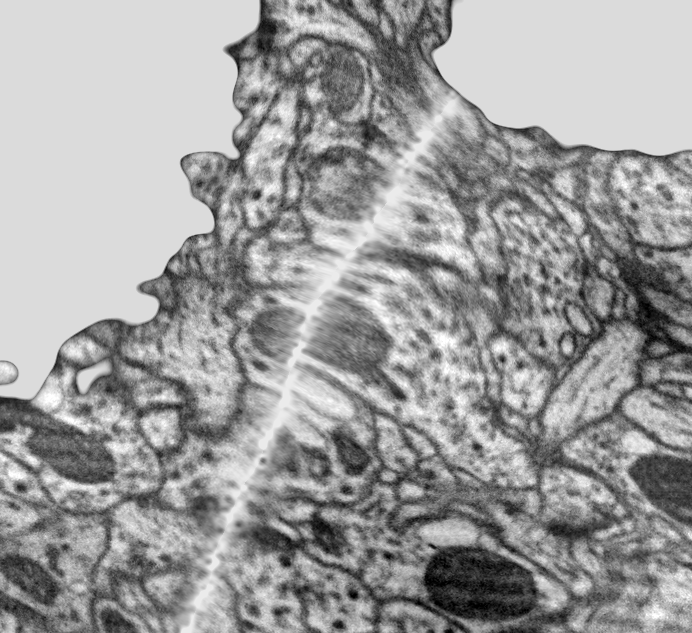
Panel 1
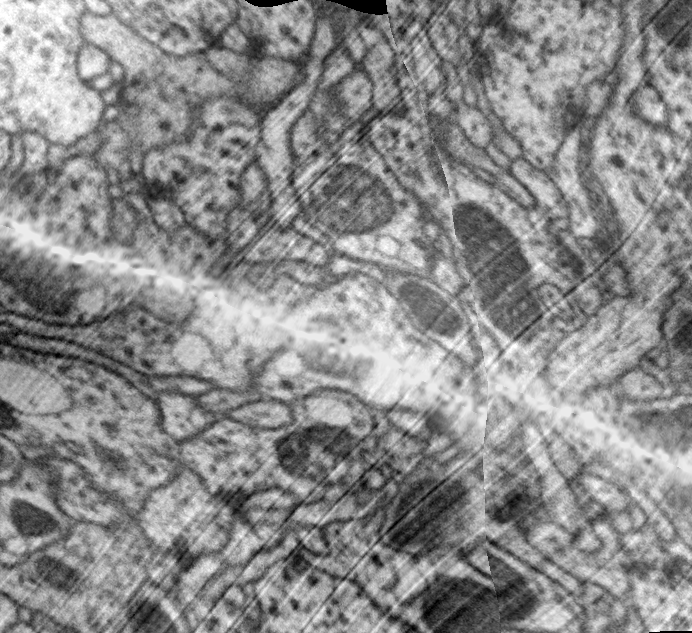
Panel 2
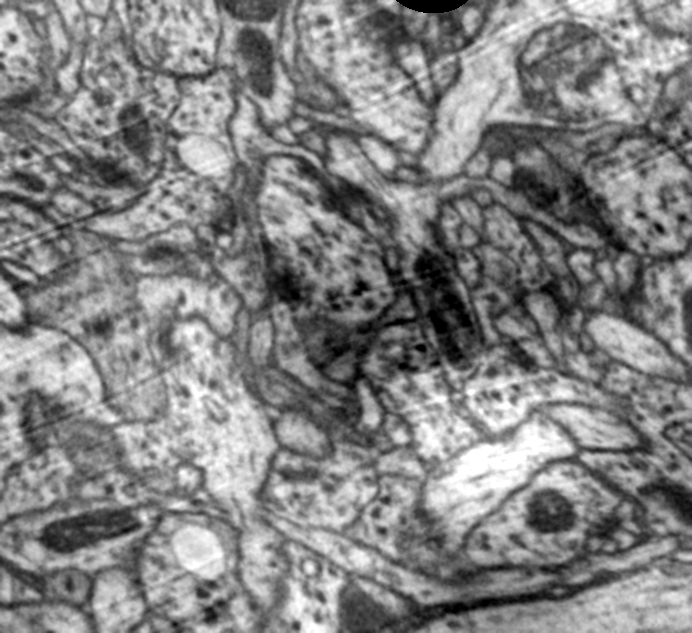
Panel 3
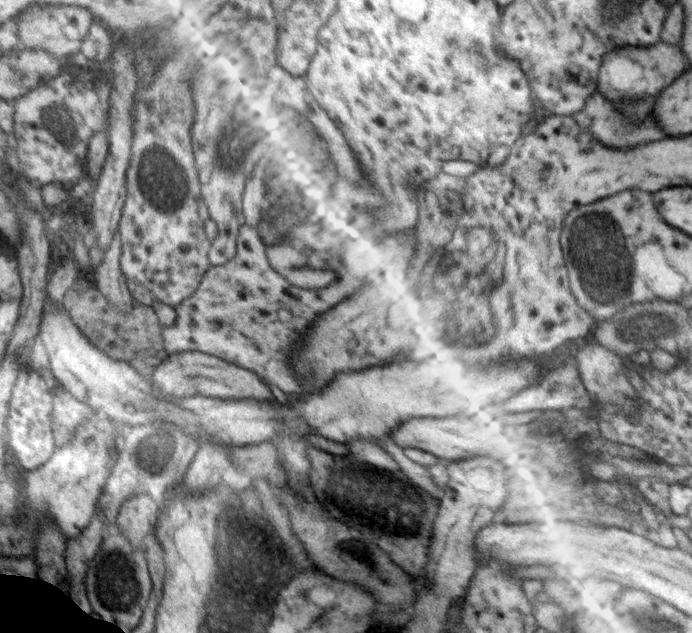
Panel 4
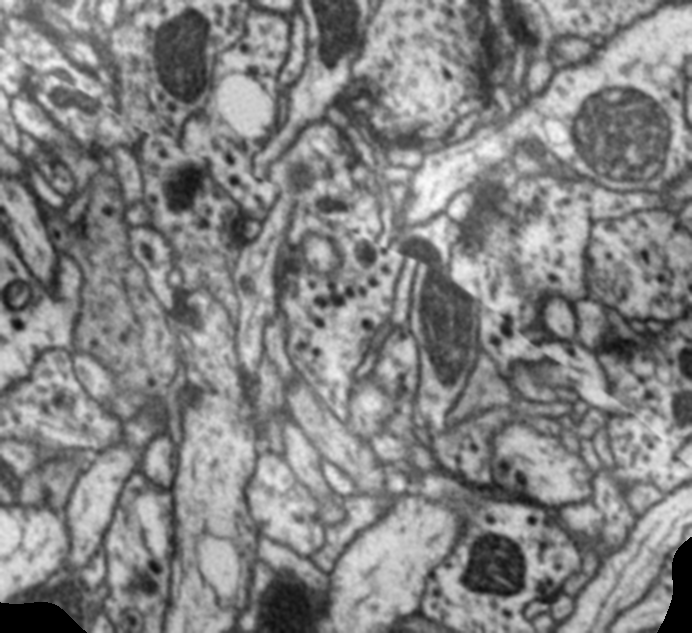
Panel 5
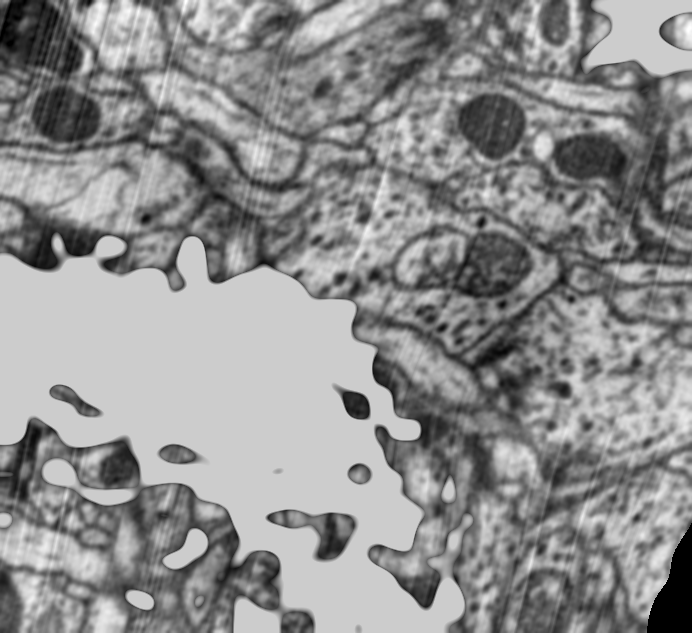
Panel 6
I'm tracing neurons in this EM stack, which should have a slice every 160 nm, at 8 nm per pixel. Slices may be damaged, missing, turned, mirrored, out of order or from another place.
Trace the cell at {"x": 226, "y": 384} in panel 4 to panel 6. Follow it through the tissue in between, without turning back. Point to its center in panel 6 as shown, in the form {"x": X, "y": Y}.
{"x": 268, "y": 157}

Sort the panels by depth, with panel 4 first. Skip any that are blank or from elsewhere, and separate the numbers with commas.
4, 6, 5, 3, 1, 2

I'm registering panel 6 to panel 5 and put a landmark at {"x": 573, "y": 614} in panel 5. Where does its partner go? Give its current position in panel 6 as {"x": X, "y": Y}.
{"x": 86, "y": 544}

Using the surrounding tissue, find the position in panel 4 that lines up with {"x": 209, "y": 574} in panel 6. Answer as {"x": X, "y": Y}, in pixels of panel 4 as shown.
{"x": 608, "y": 462}

